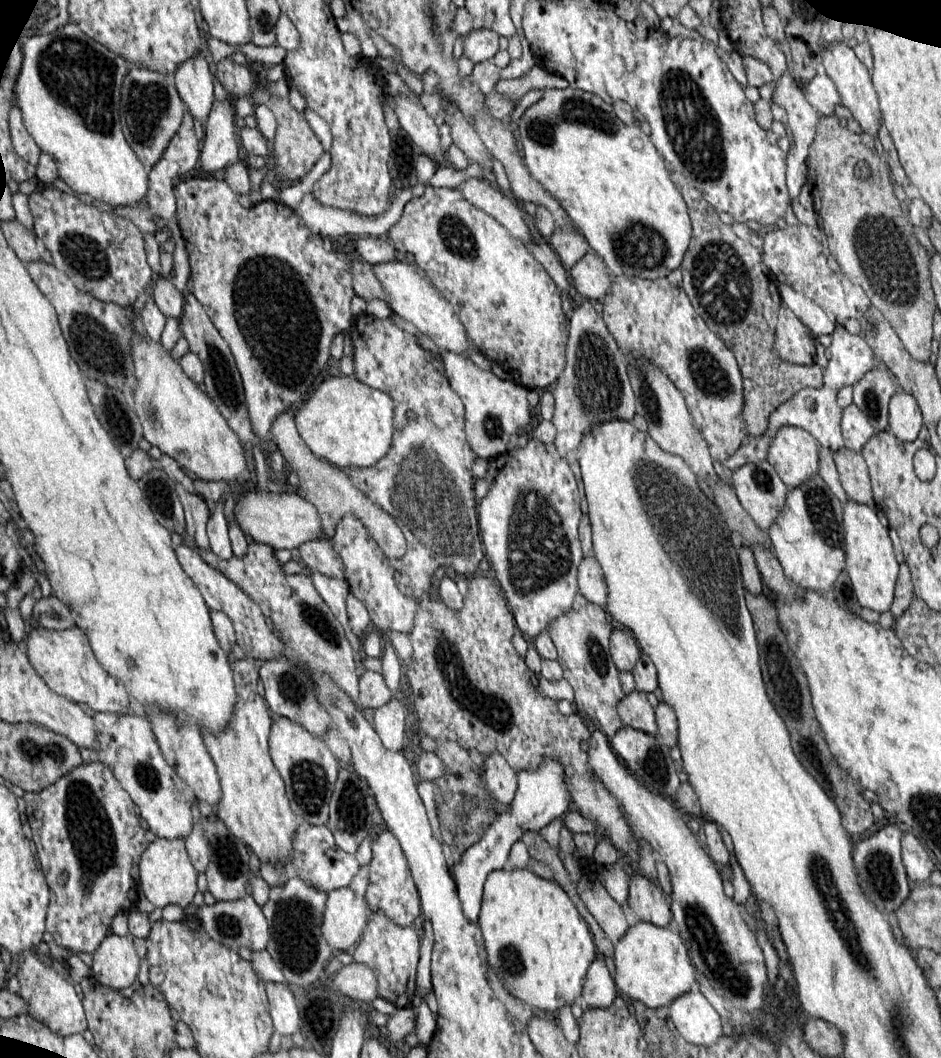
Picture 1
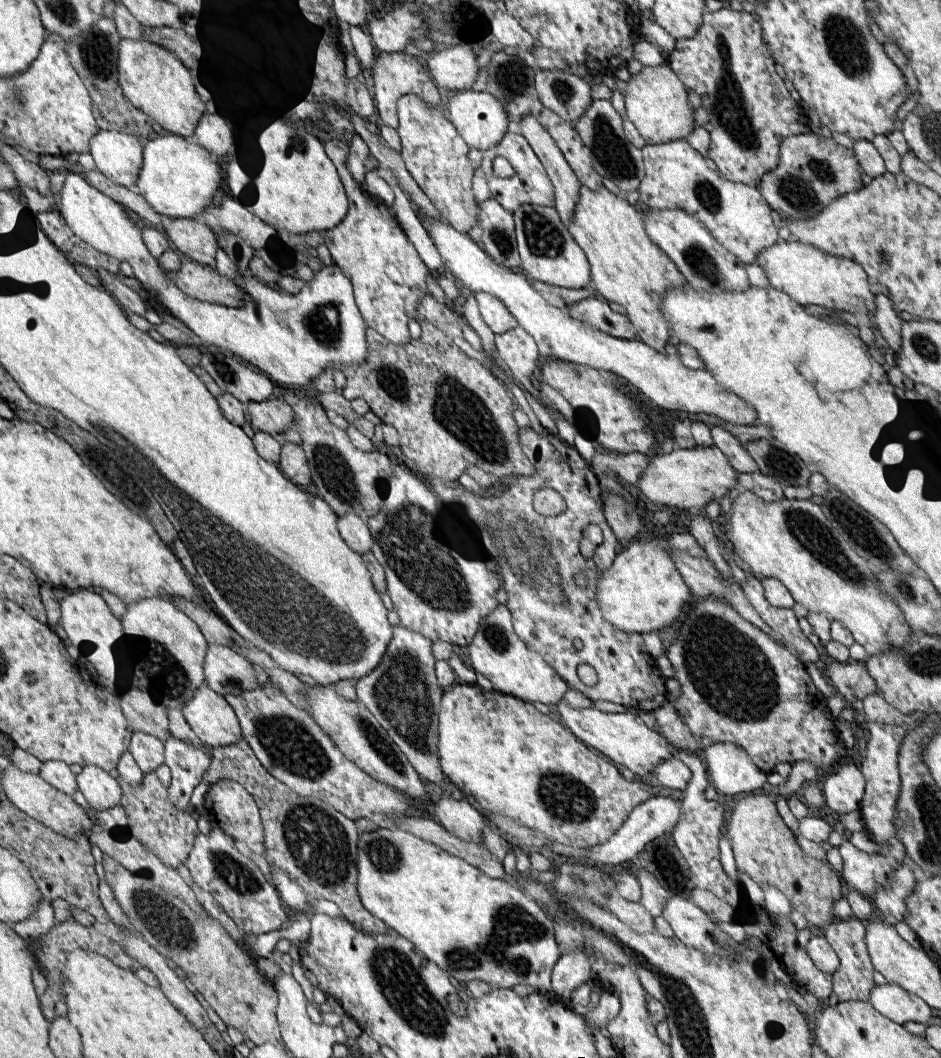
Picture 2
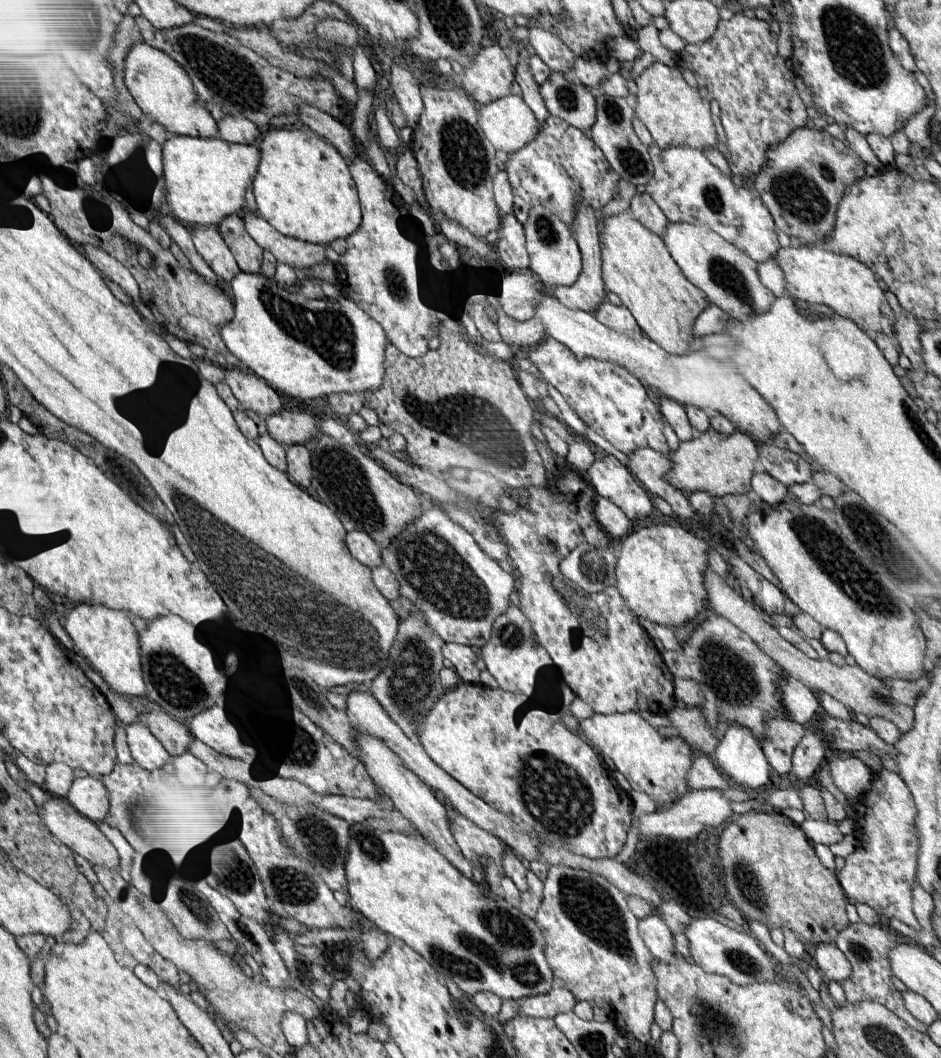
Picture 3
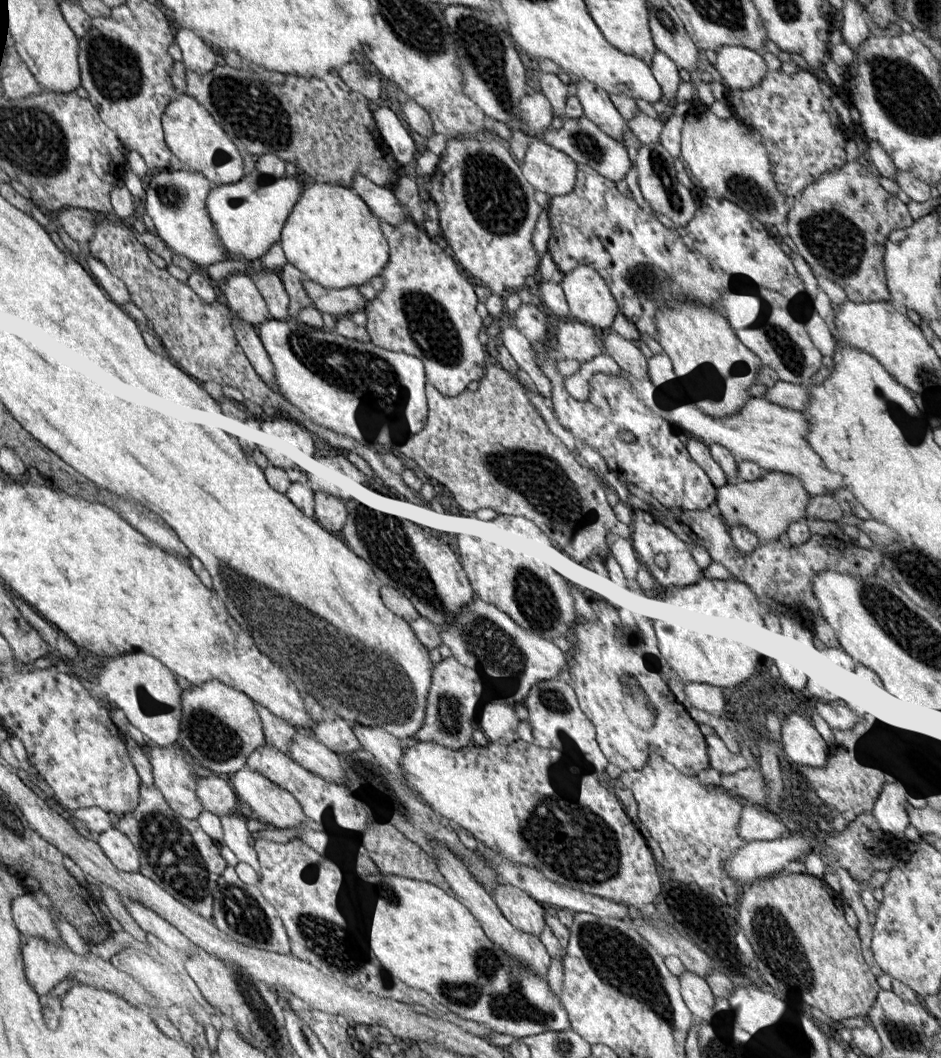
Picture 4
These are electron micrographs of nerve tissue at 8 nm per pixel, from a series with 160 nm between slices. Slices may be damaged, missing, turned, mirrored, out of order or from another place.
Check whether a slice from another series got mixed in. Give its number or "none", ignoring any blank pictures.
none

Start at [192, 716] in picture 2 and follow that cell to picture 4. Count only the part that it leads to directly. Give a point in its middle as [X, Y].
[276, 805]

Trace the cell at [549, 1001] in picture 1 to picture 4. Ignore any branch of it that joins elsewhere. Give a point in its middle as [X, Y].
[333, 237]

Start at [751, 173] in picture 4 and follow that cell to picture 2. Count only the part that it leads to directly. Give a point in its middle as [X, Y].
[656, 102]

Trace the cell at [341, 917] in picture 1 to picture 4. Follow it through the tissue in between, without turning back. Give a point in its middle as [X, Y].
[546, 168]

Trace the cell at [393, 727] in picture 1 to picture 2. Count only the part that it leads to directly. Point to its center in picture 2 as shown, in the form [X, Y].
[494, 313]

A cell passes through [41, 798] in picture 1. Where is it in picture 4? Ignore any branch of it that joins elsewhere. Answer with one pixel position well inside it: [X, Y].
[793, 114]

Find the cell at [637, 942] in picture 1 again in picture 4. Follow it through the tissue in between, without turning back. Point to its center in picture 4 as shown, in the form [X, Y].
[250, 217]

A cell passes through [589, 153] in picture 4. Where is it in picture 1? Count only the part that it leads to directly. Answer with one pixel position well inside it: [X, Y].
[231, 924]

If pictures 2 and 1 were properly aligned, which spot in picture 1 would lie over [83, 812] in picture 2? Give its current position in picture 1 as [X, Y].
[929, 388]

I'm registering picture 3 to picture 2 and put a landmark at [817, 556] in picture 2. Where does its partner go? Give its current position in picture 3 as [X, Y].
[814, 556]

